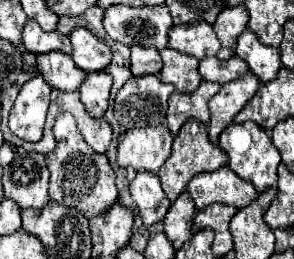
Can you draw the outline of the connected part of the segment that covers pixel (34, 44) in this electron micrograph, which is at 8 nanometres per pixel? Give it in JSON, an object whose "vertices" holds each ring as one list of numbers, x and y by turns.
{"vertices":[[28,20,24,26,24,34,22,34,22,42,26,46,26,50,34,52,34,54,44,54,44,52,52,52,52,50,60,50,66,54,72,54,72,46,70,46,70,38,60,34,60,32,44,32,36,20]]}

